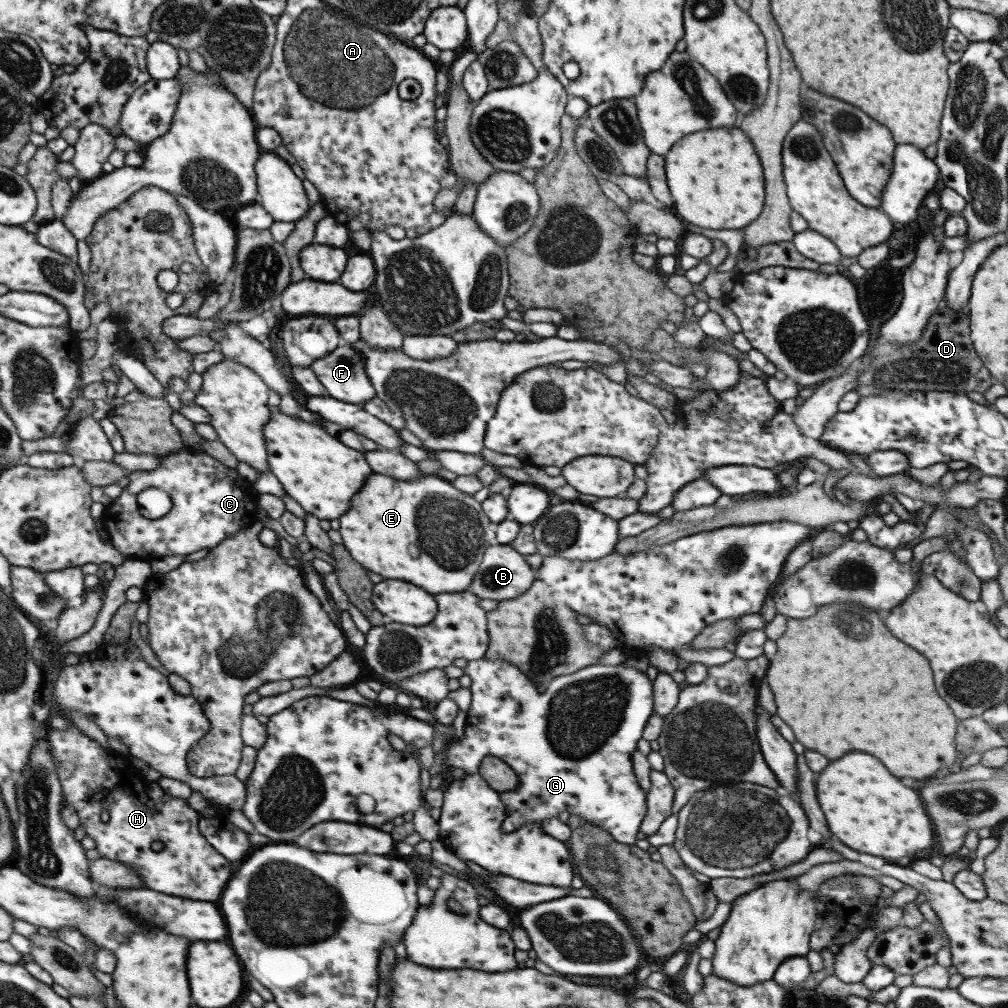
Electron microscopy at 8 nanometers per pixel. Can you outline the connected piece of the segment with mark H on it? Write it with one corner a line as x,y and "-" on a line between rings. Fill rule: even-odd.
74,724
67,729
53,729
45,735
56,764
62,804
75,810
79,817
78,826
85,827
85,836
95,841
95,849
99,851
101,857
129,865
141,877
145,888
191,900
213,902
219,898
223,886
231,876
231,862
207,844
198,831
199,813
189,807
185,799
172,798
167,794
163,794
160,799
149,799
145,788
147,778
142,776
141,771
137,773
137,768
123,759
119,753
109,747
104,749
81,733
-
103,808
109,810
106,822
99,821
99,813
-
151,842
161,842
161,850
153,851

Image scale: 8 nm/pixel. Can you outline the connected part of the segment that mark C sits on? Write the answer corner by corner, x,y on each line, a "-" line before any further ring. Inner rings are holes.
185,447
173,452
169,450
160,456
158,465
153,470
136,470
126,477
128,484
122,488
118,497
105,505
99,518
108,537
106,542
113,546
122,558
143,559
149,562
165,556
186,556
203,548
213,549
223,540
257,521
257,502
251,483
237,474
237,469
224,466
204,452
193,452
-
147,487
164,488
169,491
171,509
161,518
149,520
139,515
136,494

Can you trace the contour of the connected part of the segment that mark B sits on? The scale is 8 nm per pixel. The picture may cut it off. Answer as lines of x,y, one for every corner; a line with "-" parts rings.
490,545
481,556
479,570
475,572
475,578
467,588
467,592
480,599
506,601
525,593
534,580
533,571
525,562
523,555
518,554
508,545

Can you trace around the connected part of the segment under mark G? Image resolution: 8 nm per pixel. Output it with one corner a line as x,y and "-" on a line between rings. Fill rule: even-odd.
485,658
471,660
462,670
463,674
469,676
472,682
468,688
471,694
470,705
466,710
463,739
449,739
447,751
445,751
445,755
442,758
444,761
443,766
446,765
449,770
460,768
467,773
477,772
478,764
485,755
493,755
499,758
499,760
502,760
507,766
510,766
518,778
517,788
515,790
509,790
509,792
499,793
499,798
501,798
506,812
505,822
511,824
511,830
517,830
520,826
524,825
524,822
540,823
546,818
551,818
552,816
557,817
559,812
565,810
569,814
580,816
589,824
600,827
606,833
609,833
617,842
633,845
635,836
640,831
640,822
646,813
646,793
639,788
639,783
632,769
630,756
631,752
636,749
637,741
639,738
642,738
642,732
647,719
653,713
652,683
647,679
647,675
637,671
634,667
624,666
623,663
614,666
597,663
586,666
571,674
552,678
545,684
546,688
543,692
537,692
535,689
537,684
529,680
518,668
505,661
489,661

